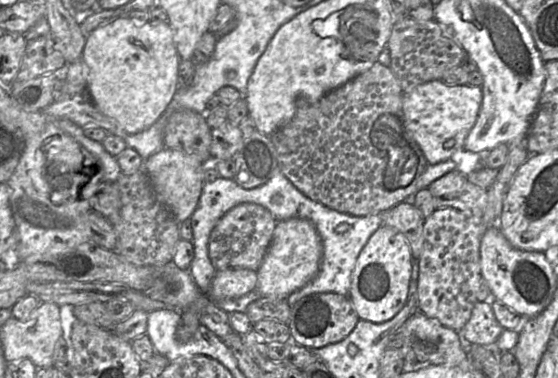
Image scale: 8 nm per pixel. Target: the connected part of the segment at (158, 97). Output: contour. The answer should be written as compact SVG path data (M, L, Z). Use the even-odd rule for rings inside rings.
M119 17L100 26L87 36L82 62L94 104L104 115L117 121L128 134L143 132L152 126L166 110L179 88L180 57L173 40L173 31L167 21L133 21Z

